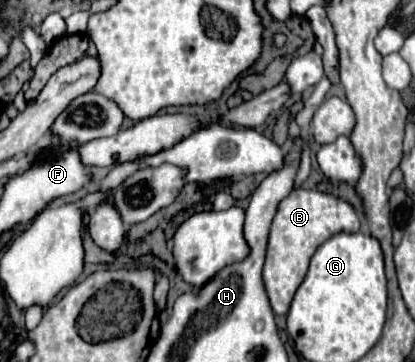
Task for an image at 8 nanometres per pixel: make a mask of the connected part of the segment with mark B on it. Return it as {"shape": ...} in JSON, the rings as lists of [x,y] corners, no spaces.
{"shape":[[[294,188],[280,202],[272,222],[266,264],[264,264],[264,286],[274,314],[288,314],[294,292],[302,284],[310,258],[316,252],[316,248],[338,232],[354,232],[354,230],[360,230],[360,218],[356,216],[354,208],[348,202],[334,198],[332,194]]]}

